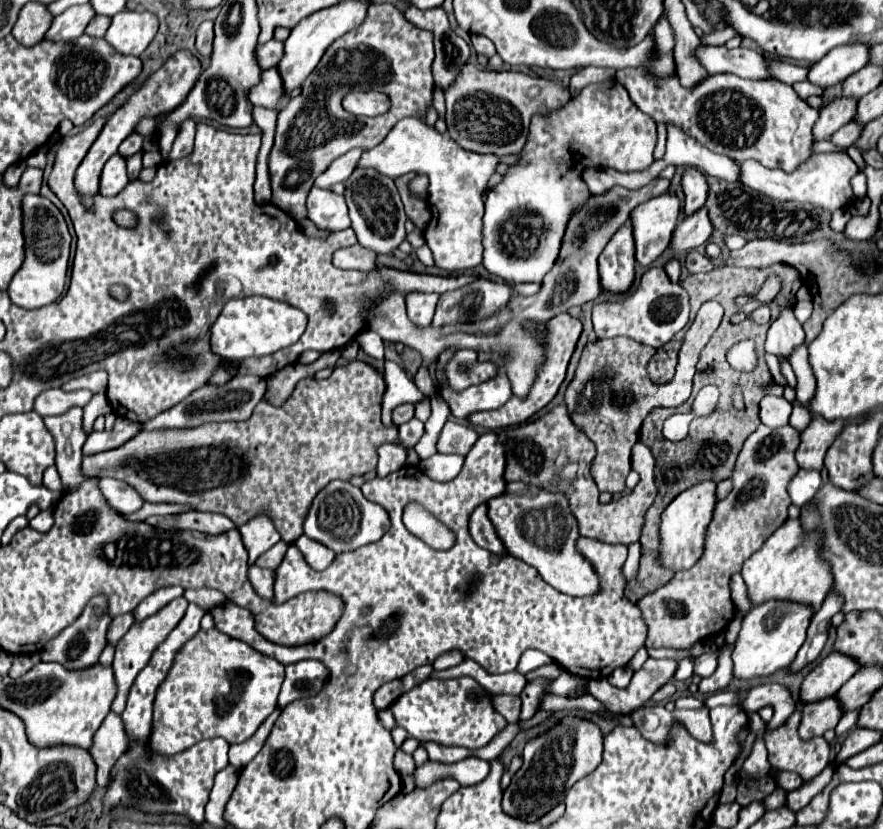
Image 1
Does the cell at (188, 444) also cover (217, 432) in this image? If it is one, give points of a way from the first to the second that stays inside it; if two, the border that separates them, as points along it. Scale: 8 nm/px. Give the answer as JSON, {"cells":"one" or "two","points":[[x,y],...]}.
{"cells":"one","points":[[203,438]]}

